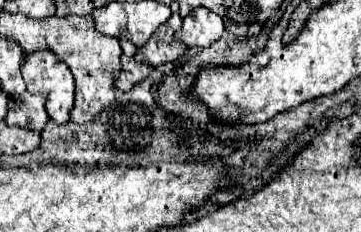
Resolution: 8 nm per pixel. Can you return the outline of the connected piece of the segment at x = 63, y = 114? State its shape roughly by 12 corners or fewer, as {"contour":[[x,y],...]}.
{"contour":[[43,49],[23,57],[27,91],[43,91],[47,115],[67,123],[75,101],[69,67]]}

